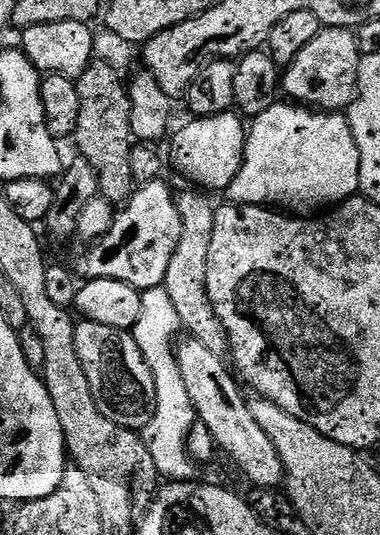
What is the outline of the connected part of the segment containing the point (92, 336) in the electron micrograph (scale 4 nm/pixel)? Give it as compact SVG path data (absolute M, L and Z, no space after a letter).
M81 320L77 322L75 348L79 352L83 372L87 372L87 384L91 384L91 396L95 396L99 412L103 412L107 420L115 420L115 424L126 426L129 430L144 430L155 412L157 403L155 376L151 376L151 368L147 368L147 360L143 360L143 352L139 352L139 344L135 344L132 333L120 330L118 326L105 320Z

